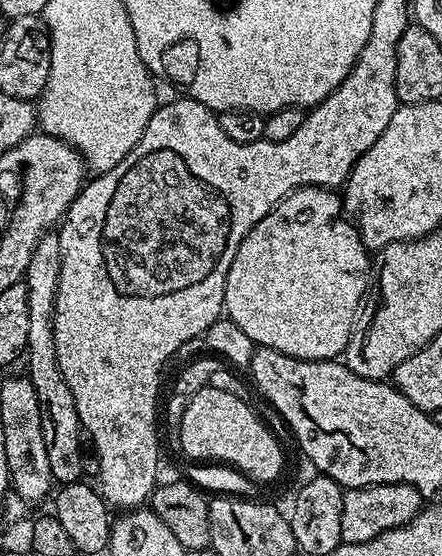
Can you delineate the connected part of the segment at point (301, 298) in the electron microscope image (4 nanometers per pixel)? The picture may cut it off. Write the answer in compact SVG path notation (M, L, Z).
M299 187L296 191L291 191L289 195L285 195L282 202L273 211L266 213L266 217L262 217L262 221L258 221L258 225L254 225L254 229L250 229L250 233L246 233L246 237L238 245L238 253L234 253L234 261L230 265L230 273L226 277L224 311L227 318L232 319L233 323L238 325L246 336L250 337L253 345L278 349L278 353L286 353L295 359L335 360L345 354L352 332L358 323L356 310L359 309L360 302L363 301L364 294L368 291L368 278L371 275L373 278L374 267L373 264L372 267L368 264L370 251L364 246L364 237L360 234L359 227L344 214L345 209L341 196L335 190L326 187Z

